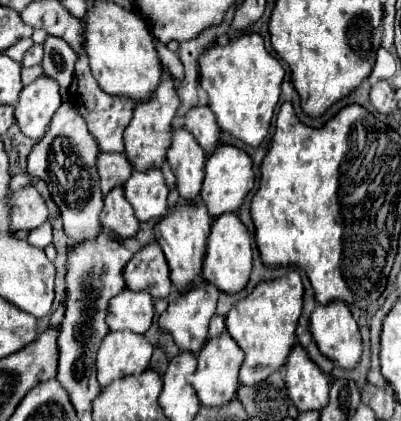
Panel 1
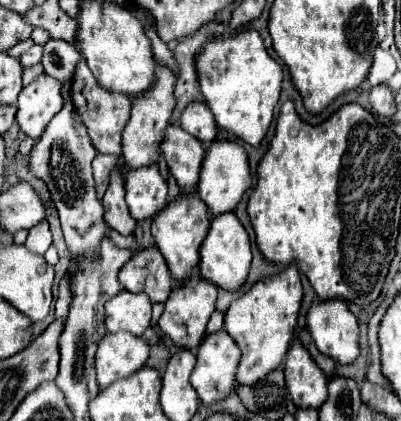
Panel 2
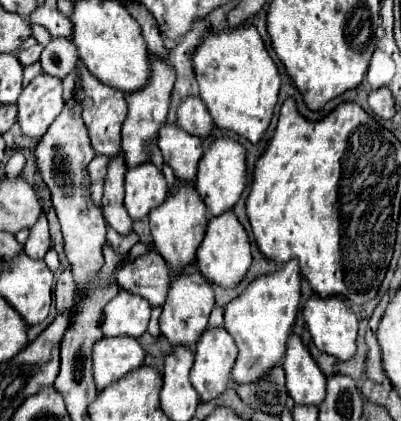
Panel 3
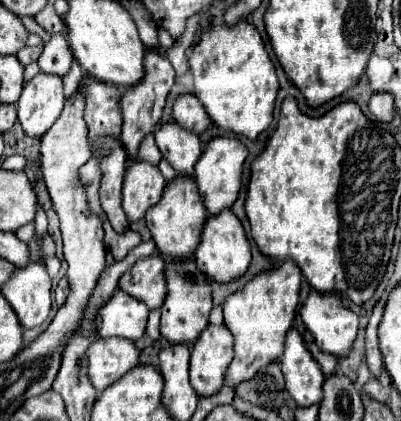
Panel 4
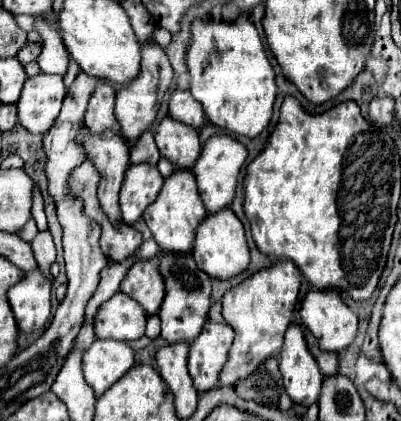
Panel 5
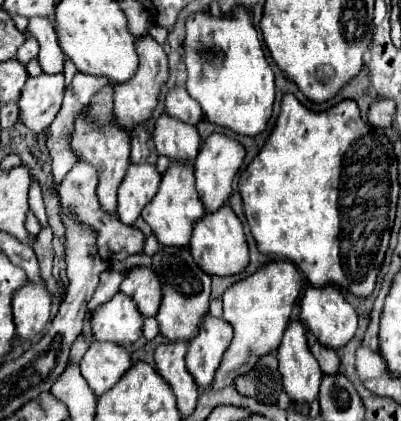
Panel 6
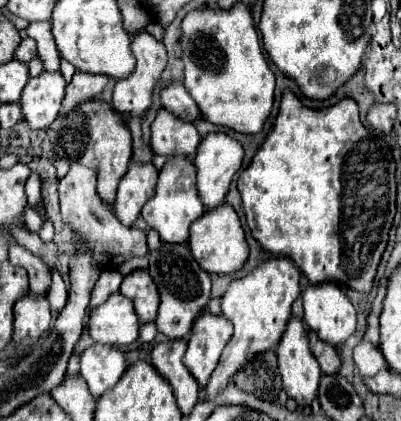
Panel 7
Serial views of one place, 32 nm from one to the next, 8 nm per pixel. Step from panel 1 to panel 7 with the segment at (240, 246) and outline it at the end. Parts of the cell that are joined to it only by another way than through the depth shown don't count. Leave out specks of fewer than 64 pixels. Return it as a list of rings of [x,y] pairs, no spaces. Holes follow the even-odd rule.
[[[228,202],[220,204],[220,208],[216,208],[216,212],[206,210],[204,216],[200,216],[192,224],[188,244],[192,248],[192,254],[194,254],[196,262],[210,274],[236,272],[238,268],[242,268],[242,264],[248,258],[248,244],[244,240],[244,230],[242,230],[240,218]]]

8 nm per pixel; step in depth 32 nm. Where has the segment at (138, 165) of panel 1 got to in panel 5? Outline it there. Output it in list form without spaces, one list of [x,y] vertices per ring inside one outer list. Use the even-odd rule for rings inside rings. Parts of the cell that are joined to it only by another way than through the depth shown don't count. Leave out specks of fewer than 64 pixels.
[[[144,42],[140,46],[140,54],[142,54],[142,62],[140,62],[140,76],[136,76],[136,80],[132,80],[132,84],[126,84],[118,90],[116,94],[116,118],[120,120],[122,126],[122,134],[128,138],[128,142],[132,144],[144,130],[150,128],[150,124],[156,118],[158,106],[162,102],[162,96],[166,92],[166,88],[172,82],[172,66],[168,62],[168,56],[164,54],[162,46],[156,42]]]

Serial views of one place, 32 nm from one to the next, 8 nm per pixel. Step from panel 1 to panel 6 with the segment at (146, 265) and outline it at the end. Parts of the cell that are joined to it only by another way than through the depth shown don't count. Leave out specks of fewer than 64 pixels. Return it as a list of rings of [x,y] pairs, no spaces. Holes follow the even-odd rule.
[[[136,266],[132,268],[124,282],[120,284],[120,292],[130,296],[136,306],[138,312],[142,312],[142,318],[154,318],[162,300],[162,292],[160,292],[160,282],[154,276],[152,268],[148,266]]]

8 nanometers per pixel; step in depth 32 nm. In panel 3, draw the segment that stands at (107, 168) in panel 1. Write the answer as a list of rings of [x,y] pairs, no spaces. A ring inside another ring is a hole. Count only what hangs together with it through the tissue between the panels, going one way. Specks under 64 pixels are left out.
[[[94,156],[92,162],[86,166],[86,174],[90,176],[90,196],[96,206],[100,206],[102,198],[102,184],[104,184],[104,174],[106,174],[106,156]]]

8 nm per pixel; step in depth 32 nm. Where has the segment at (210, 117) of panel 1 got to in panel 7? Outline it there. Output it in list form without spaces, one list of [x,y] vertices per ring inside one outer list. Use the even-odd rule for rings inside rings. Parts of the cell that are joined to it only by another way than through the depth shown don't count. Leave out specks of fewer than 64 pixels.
[[[174,80],[170,84],[166,84],[162,90],[160,90],[160,100],[162,100],[162,106],[170,112],[174,112],[176,116],[180,116],[182,120],[186,122],[194,122],[198,116],[200,116],[200,110],[198,110],[198,104],[192,100],[190,92],[184,88],[182,82]]]

